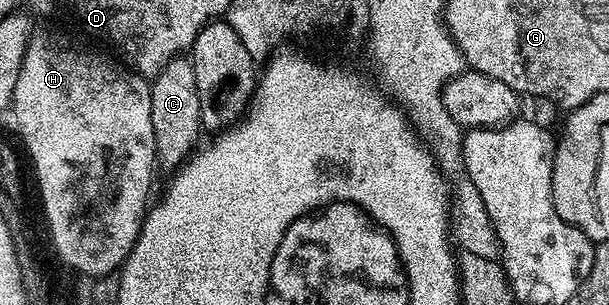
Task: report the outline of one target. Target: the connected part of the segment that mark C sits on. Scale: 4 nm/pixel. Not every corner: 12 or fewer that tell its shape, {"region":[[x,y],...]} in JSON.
{"region":[[189,57],[149,87],[156,162],[180,168],[202,133]]}

